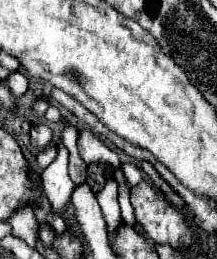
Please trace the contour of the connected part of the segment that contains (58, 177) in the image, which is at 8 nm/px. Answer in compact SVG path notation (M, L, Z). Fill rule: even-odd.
M58 141L56 149L58 149L56 159L42 171L44 195L50 201L54 215L64 213L68 209L74 187L76 187L76 183L68 175L68 157L70 157L70 153L68 153L66 145L62 141Z

